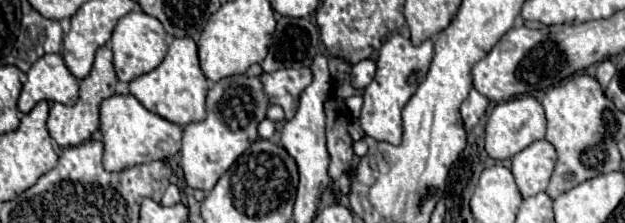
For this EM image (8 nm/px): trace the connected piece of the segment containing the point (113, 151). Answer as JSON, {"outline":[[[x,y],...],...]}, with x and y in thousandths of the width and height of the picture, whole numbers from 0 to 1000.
{"outline":[[[181,426],[162,462],[162,596],[168,632],[165,749],[171,767],[197,767],[222,731],[270,713],[286,686],[293,570],[235,498],[210,426]]]}

